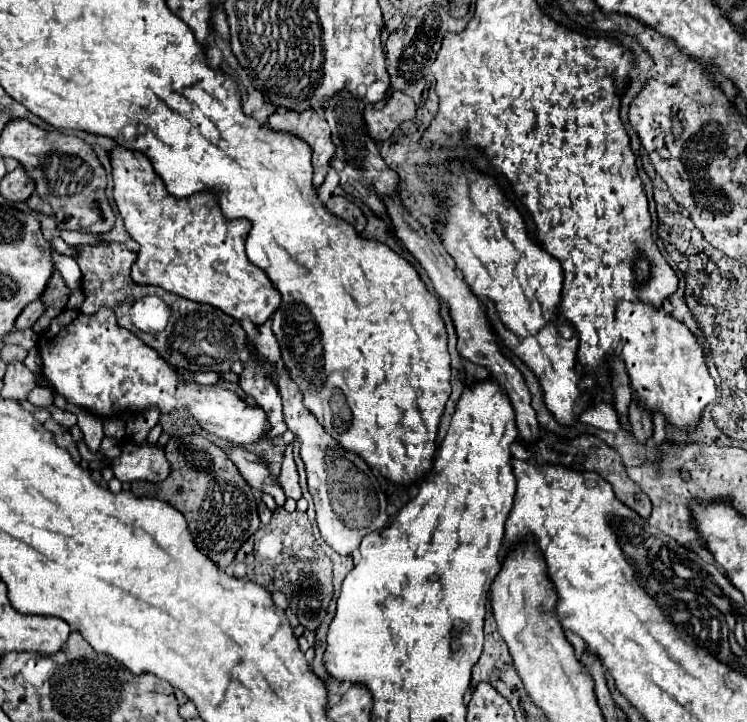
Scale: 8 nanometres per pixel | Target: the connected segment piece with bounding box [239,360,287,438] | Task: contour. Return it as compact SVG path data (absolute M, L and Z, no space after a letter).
M253 360L243 362L243 366L245 370L241 372L239 386L245 390L247 396L253 396L257 404L265 410L267 422L271 426L265 438L281 436L287 428L283 422L283 414L281 414L283 408L281 408L281 396L277 392L277 386L269 380L269 376L265 376L265 372L261 372L261 368L257 368L257 364L253 364Z

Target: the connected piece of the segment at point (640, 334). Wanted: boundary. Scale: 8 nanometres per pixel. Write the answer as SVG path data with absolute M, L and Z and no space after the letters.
M621 300L617 306L615 322L617 322L619 336L621 336L621 354L619 356L627 366L631 390L633 390L633 396L635 396L639 410L649 412L651 416L661 412L671 428L693 432L701 420L703 410L717 396L717 386L715 386L713 378L709 376L709 370L703 362L701 344L695 340L695 336L689 332L689 328L683 322L665 314L663 308L655 310L655 308L649 308L647 304L641 304L641 302Z

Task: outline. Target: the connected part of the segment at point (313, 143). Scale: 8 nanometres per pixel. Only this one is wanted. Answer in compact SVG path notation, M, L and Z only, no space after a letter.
M277 110L269 116L267 126L275 132L287 132L305 140L313 150L313 186L319 188L327 176L329 160L333 158L333 142L329 138L329 124L317 110L293 112Z

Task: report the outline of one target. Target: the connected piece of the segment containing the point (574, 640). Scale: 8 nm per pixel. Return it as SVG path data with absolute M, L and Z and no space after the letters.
M565 630L565 635L570 644L572 644L576 656L579 658L586 650L586 644L584 640L569 630Z

